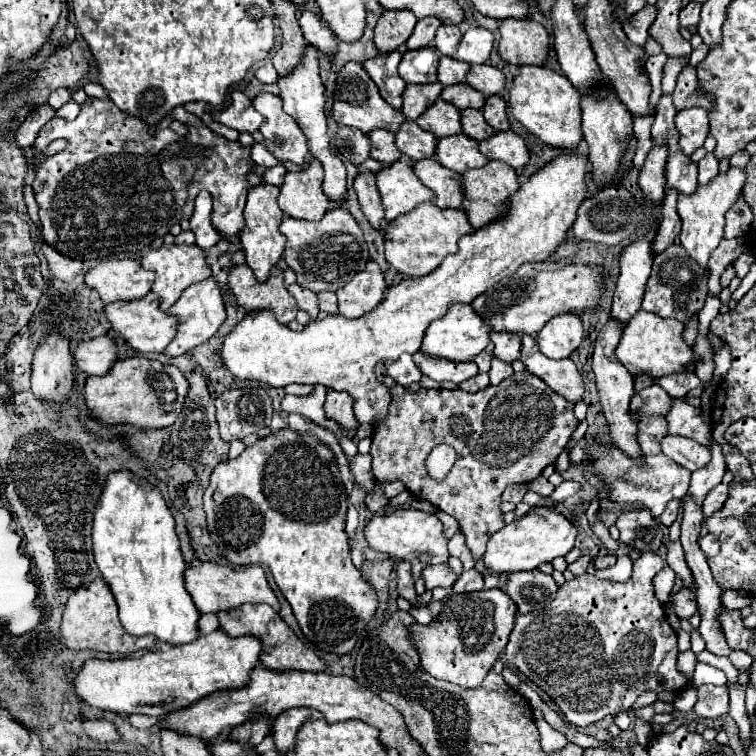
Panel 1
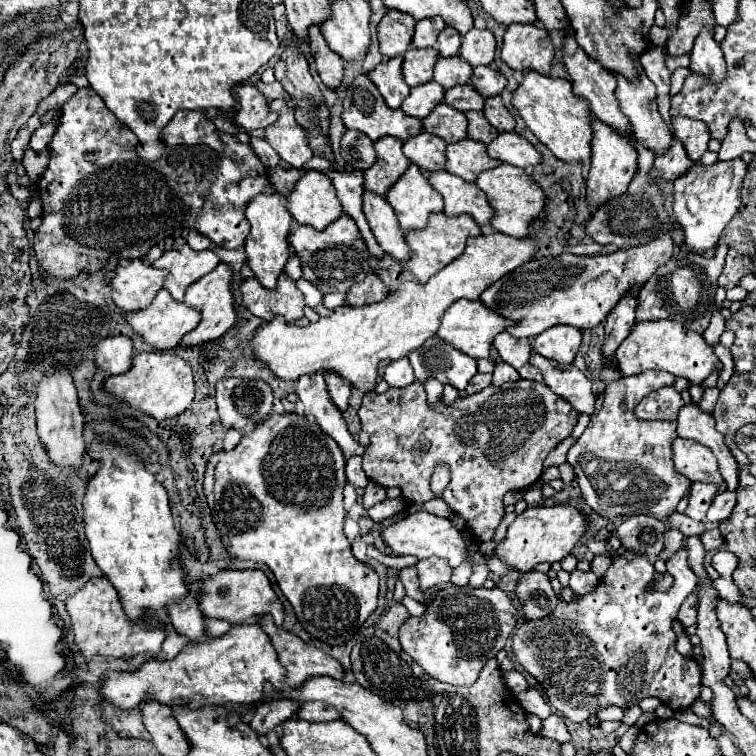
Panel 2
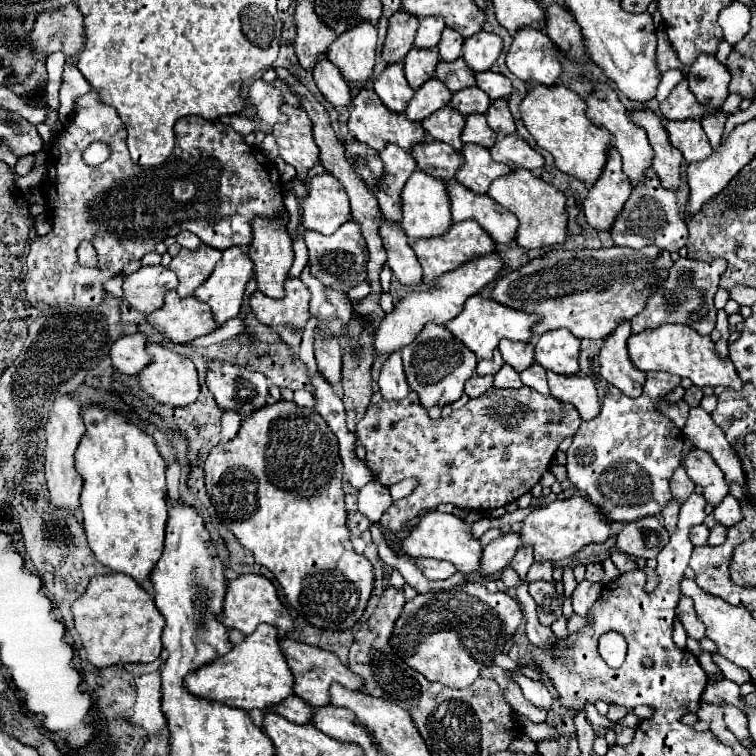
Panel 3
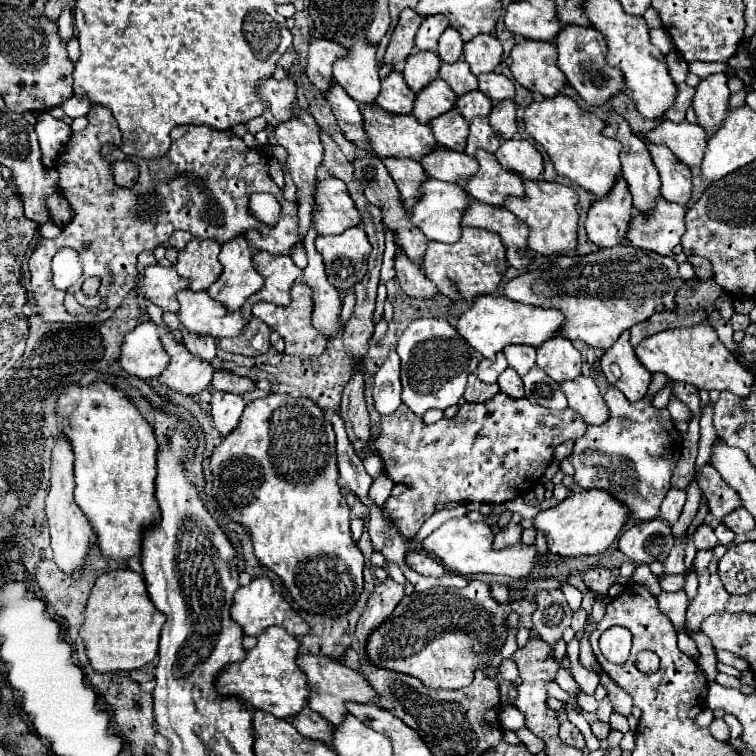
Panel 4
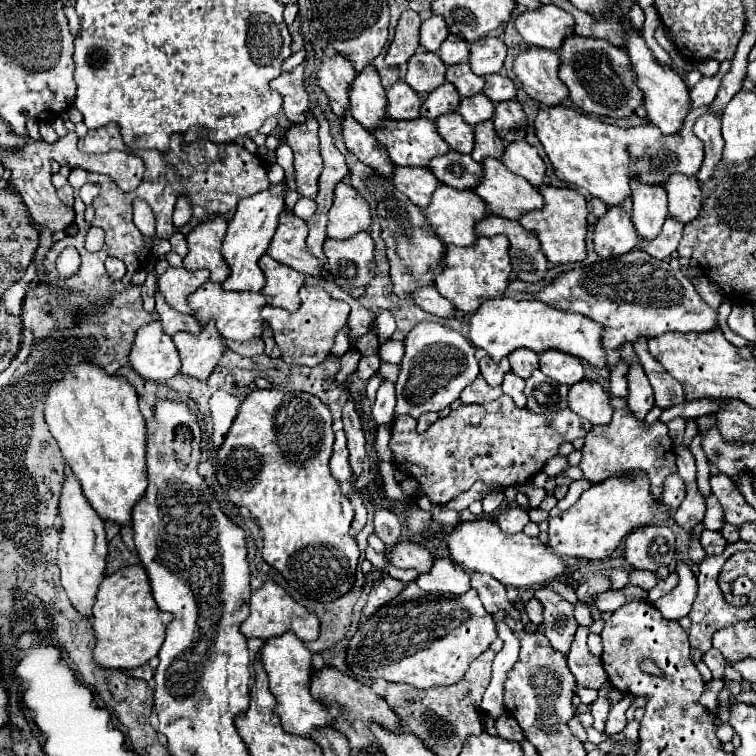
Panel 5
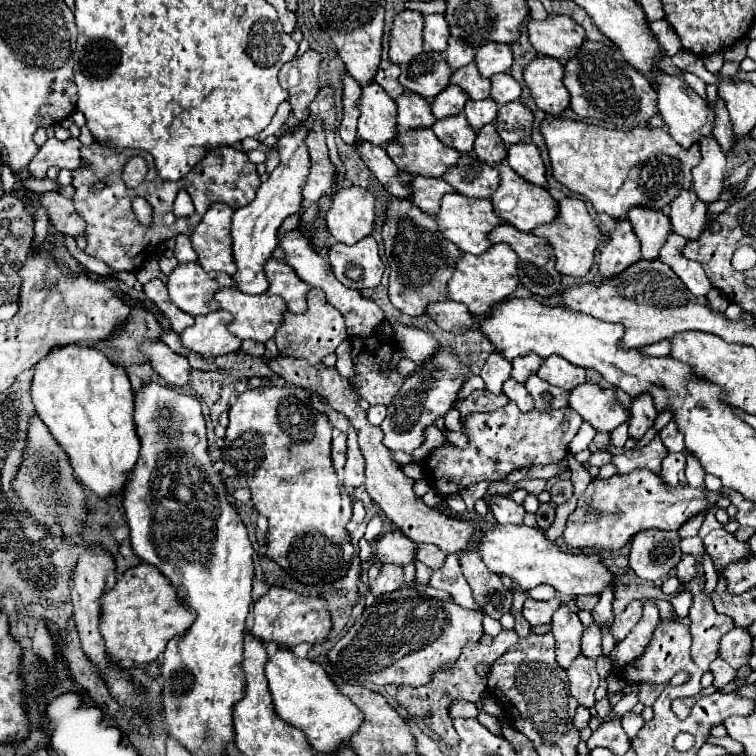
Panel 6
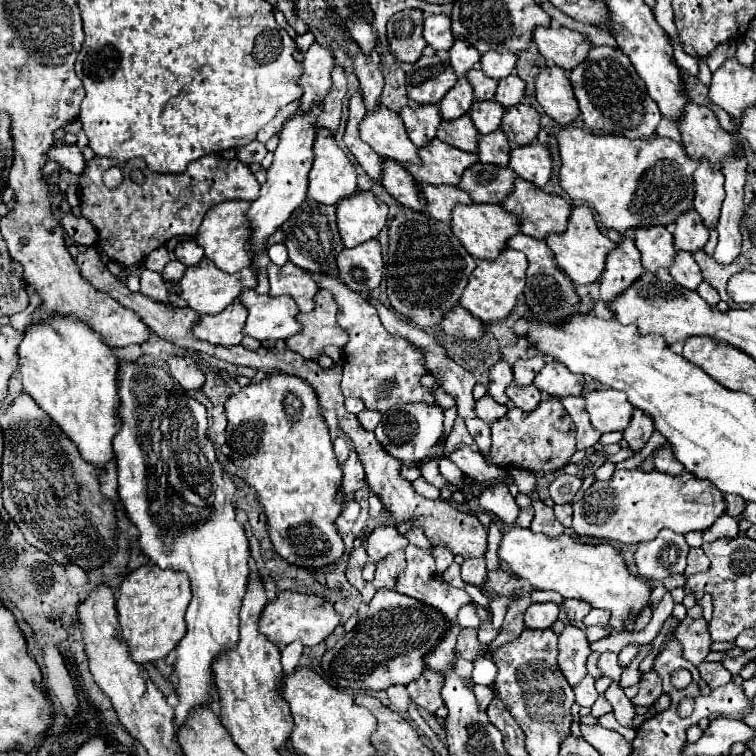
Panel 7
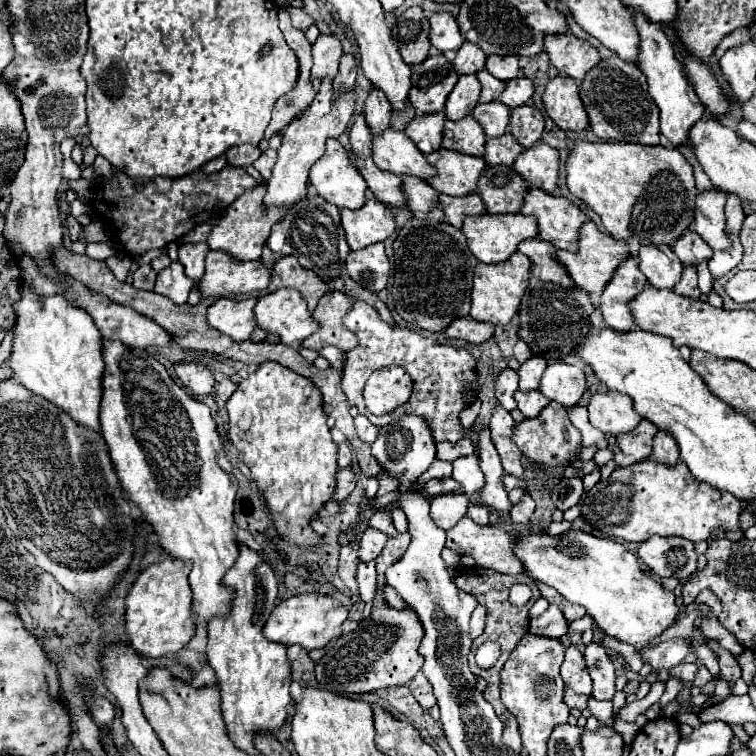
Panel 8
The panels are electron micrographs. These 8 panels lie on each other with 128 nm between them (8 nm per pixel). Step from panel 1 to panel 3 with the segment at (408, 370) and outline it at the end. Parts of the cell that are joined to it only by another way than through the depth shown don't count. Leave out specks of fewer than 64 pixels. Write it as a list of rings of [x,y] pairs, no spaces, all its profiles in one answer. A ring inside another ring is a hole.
[[[390,354],[388,360],[382,366],[380,378],[378,378],[380,392],[386,400],[402,400],[410,392],[410,384],[406,380],[404,368],[402,368],[402,356]]]

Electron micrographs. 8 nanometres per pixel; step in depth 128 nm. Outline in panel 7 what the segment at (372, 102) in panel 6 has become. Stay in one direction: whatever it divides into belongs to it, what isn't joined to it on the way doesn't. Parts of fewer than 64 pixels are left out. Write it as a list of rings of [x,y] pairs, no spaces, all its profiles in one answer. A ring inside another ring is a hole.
[[[382,104],[376,106],[376,110],[368,110],[360,122],[360,138],[380,158],[392,158],[400,164],[420,162],[416,146],[406,136],[402,118]]]

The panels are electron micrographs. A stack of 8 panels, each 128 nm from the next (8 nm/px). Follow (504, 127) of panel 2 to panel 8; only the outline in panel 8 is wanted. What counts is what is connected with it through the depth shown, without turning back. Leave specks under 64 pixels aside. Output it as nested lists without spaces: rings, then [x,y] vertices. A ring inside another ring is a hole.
[[[518,106],[510,110],[510,126],[508,132],[516,138],[522,148],[534,146],[544,130],[542,114],[534,106]]]

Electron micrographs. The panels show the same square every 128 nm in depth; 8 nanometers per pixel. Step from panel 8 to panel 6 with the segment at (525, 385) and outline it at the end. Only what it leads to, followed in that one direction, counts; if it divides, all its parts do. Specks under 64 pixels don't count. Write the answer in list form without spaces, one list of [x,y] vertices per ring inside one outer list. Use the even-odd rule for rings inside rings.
[[[526,354],[512,360],[512,378],[518,382],[526,382],[532,374],[538,372],[542,358],[538,354]]]

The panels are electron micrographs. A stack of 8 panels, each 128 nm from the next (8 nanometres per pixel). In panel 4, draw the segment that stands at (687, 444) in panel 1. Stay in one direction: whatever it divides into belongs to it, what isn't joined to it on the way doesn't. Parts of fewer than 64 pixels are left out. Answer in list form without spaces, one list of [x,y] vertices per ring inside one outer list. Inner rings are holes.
[[[710,464],[702,466],[696,472],[696,482],[700,486],[700,490],[704,492],[706,500],[708,500],[708,508],[710,512],[722,520],[730,510],[740,506],[740,498],[734,492],[734,488],[730,488],[724,478],[718,474],[718,470]]]

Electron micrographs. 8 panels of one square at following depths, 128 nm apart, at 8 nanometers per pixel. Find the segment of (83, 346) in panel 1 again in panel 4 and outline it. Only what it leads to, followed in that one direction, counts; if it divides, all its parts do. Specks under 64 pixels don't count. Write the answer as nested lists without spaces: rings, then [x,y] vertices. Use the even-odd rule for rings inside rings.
[[[142,322],[126,334],[118,362],[124,372],[142,380],[154,378],[166,368],[168,358],[158,342],[158,328],[154,322]]]

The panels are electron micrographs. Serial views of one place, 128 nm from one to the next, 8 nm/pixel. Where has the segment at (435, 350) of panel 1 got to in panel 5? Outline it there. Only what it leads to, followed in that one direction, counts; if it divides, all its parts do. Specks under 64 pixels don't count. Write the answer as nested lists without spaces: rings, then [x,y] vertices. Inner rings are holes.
[[[492,298],[482,300],[480,308],[470,314],[470,334],[468,340],[474,348],[484,350],[492,360],[502,360],[516,348],[530,348],[534,352],[542,352],[548,348],[562,350],[566,354],[578,356],[592,366],[606,366],[606,354],[600,346],[602,328],[580,314],[562,312],[550,304],[542,304],[538,300],[514,300],[514,298]]]

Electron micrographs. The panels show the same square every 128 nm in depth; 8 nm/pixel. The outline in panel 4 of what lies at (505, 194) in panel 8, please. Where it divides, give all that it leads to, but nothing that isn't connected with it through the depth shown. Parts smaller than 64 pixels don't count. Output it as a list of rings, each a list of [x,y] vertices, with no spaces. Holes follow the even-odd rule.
[[[438,146],[426,156],[422,156],[420,164],[426,176],[456,184],[462,184],[466,178],[470,178],[474,170],[478,170],[478,162],[474,162],[472,156],[448,150],[444,146]]]

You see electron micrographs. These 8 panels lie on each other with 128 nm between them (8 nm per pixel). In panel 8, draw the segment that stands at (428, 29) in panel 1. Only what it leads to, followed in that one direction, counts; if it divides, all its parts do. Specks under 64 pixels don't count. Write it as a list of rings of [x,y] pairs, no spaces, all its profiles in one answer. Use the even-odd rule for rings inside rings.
[[[438,12],[430,16],[430,42],[440,52],[446,50],[458,50],[462,46],[462,34],[458,30],[456,18],[448,12]]]

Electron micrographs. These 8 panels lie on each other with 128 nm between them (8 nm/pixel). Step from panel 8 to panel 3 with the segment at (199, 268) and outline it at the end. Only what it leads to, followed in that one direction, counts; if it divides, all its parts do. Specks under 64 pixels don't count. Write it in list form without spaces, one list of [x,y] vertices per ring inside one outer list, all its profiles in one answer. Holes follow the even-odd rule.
[[[180,232],[176,236],[176,240],[182,248],[188,248],[188,250],[198,250],[198,246],[202,244],[202,240],[196,234],[190,234],[190,232]]]

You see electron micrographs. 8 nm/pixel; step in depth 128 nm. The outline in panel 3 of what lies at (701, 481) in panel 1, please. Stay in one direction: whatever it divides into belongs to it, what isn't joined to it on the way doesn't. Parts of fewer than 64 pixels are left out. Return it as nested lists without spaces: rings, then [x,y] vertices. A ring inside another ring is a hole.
[[[696,492],[682,504],[678,530],[670,536],[670,542],[658,554],[656,572],[660,576],[660,586],[652,594],[644,592],[646,574],[642,566],[636,566],[634,570],[624,572],[610,584],[602,586],[600,598],[586,614],[590,618],[590,624],[586,624],[582,630],[568,634],[566,638],[558,638],[558,644],[554,648],[544,650],[530,644],[530,656],[558,692],[558,702],[562,708],[578,714],[584,710],[586,702],[594,704],[598,700],[618,706],[646,704],[654,706],[654,710],[660,714],[660,720],[666,720],[666,716],[680,718],[688,714],[690,708],[700,706],[708,676],[694,654],[676,648],[676,644],[672,642],[672,626],[676,606],[682,596],[680,582],[684,580],[684,570],[688,568],[688,560],[694,548],[688,540],[688,530],[690,526],[704,522],[704,506],[706,498]],[[606,632],[620,632],[628,642],[626,660],[618,670],[610,668],[598,654],[598,638]],[[644,658],[650,658],[654,664],[646,668],[642,664]]]

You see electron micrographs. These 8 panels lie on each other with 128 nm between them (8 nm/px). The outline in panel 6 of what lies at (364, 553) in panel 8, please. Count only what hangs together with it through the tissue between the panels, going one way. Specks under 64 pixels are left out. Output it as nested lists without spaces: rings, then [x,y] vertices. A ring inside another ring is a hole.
[[[400,530],[388,532],[380,540],[376,540],[374,552],[382,564],[406,566],[416,562],[416,544],[408,536],[404,536]]]

